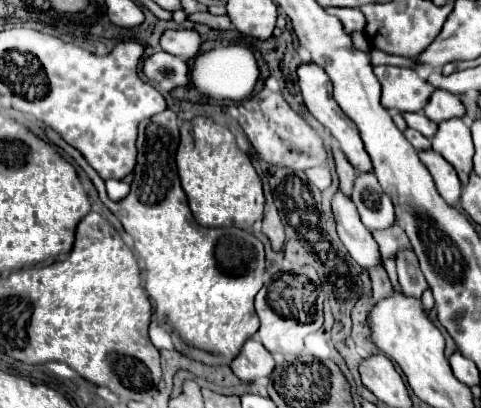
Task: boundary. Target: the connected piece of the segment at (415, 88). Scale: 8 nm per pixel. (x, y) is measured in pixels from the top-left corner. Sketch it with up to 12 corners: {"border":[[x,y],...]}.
{"border":[[380,65],[382,105],[422,111],[436,89],[414,69]]}

